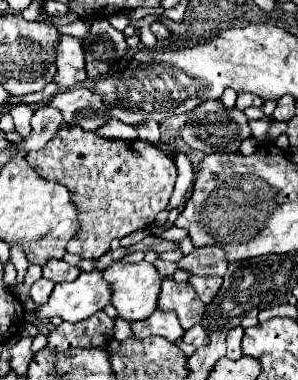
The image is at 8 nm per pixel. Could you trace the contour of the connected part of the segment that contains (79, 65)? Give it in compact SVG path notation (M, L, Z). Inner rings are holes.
M62 35L56 47L56 67L58 73L54 81L68 89L86 79L86 61L84 61L84 45L78 37Z

